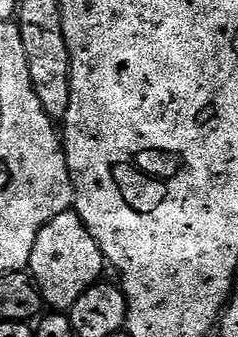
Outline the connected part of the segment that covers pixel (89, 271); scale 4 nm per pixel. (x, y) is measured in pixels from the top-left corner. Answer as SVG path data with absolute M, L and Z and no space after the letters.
M74 211L54 215L38 239L34 239L34 251L30 255L30 276L43 297L45 306L52 311L70 311L74 303L89 287L101 280L106 262L104 253Z

